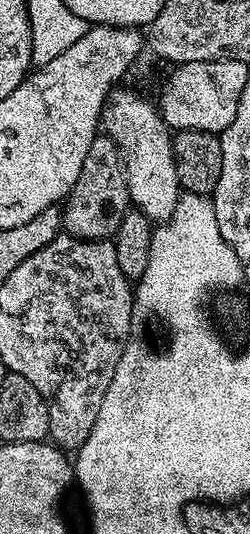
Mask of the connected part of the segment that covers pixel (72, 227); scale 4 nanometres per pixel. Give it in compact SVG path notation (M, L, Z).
M97 134L96 140L86 152L86 161L74 189L70 189L67 199L62 204L62 227L67 234L76 239L107 239L115 236L122 217L130 210L128 186L124 176L124 165L120 161L120 151L116 142L107 135Z

